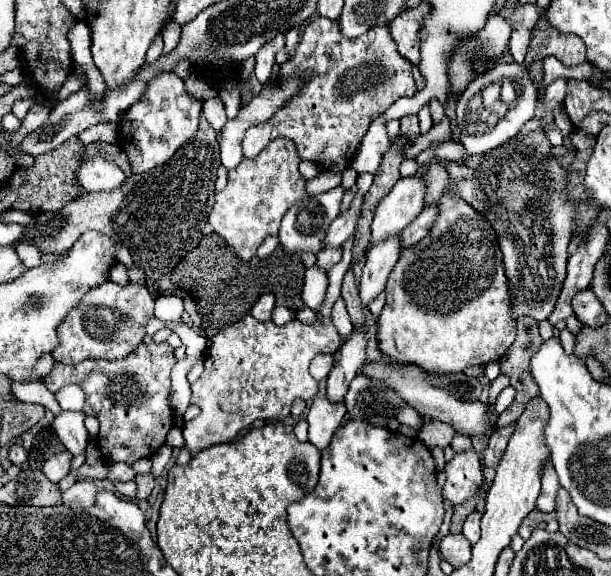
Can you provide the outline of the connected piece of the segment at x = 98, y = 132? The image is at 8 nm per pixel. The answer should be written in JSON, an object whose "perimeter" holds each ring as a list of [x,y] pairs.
{"perimeter":[[[112,122],[96,124],[88,130],[84,130],[82,134],[78,134],[78,138],[84,144],[90,144],[90,142],[110,142],[110,144],[114,144],[116,142],[116,130],[118,130],[118,126],[112,124]]]}

